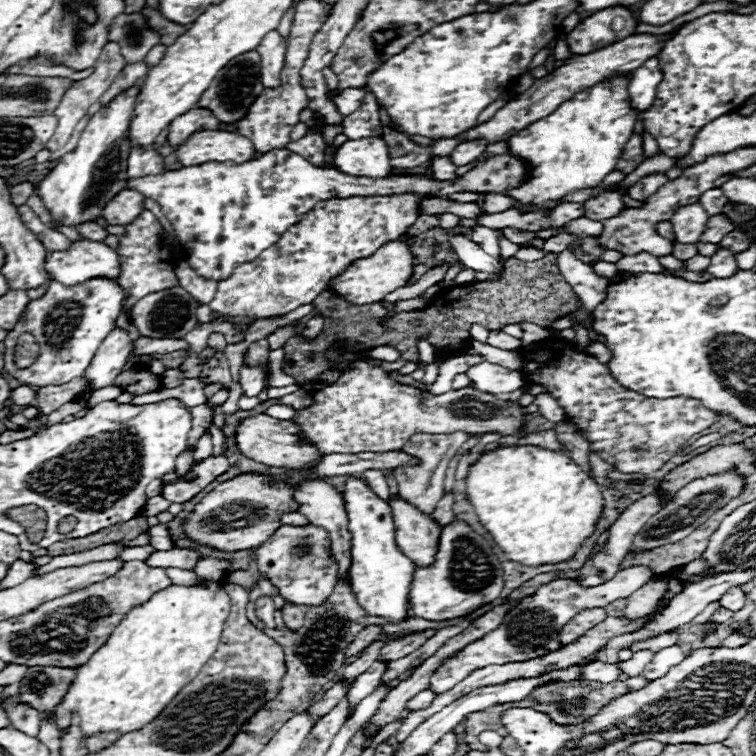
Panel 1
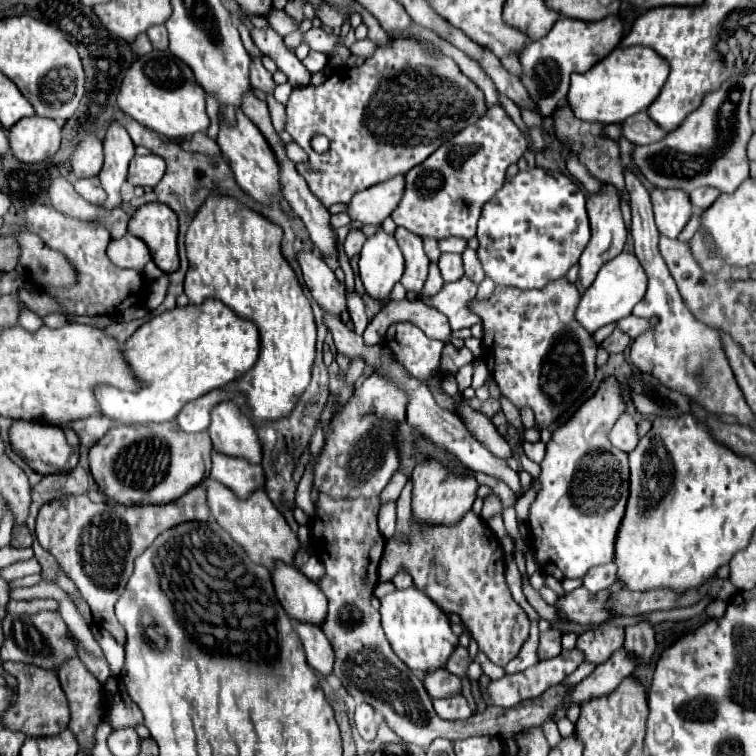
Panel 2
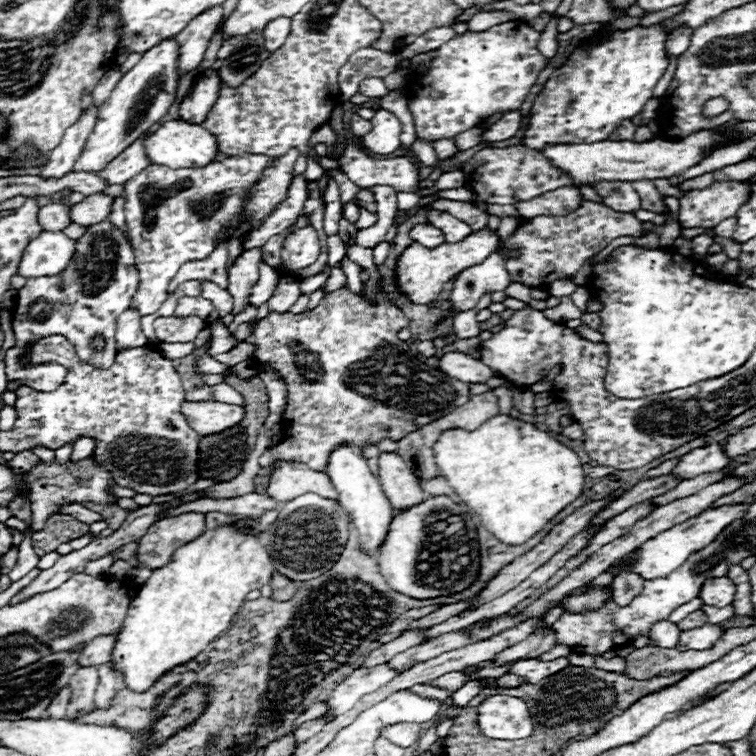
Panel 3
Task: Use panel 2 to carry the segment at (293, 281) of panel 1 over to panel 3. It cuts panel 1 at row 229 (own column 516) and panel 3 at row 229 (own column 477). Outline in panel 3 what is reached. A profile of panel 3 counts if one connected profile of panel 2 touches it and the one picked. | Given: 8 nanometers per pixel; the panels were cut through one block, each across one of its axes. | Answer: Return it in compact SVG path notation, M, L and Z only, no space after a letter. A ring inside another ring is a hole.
M308 226L300 228L284 240L282 260L286 260L286 266L294 270L314 264L318 254L320 254L320 242L314 228L308 228Z

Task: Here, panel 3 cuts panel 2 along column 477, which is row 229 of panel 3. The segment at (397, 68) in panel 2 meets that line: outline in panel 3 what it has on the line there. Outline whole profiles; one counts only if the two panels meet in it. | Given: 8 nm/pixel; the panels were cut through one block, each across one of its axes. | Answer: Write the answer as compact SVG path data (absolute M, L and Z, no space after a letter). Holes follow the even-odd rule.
M108 220L86 228L84 236L76 240L76 252L64 272L60 272L58 276L28 278L26 284L18 290L12 314L12 330L16 346L8 350L4 358L8 380L24 380L26 386L40 392L50 392L60 384L64 384L68 370L62 364L56 362L38 366L22 364L22 354L26 346L52 334L66 336L86 364L108 370L116 358L116 340L114 340L116 320L126 308L130 308L136 290L138 290L138 270L134 250L124 232L114 224L110 224ZM94 332L106 336L106 350L90 352L90 338L94 336Z

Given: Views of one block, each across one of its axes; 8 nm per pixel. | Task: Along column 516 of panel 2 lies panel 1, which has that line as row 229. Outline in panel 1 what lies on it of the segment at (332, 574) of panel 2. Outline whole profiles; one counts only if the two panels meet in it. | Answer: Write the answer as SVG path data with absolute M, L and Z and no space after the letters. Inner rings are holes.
M722 214L710 216L710 220L706 224L706 232L702 232L702 236L700 236L700 242L714 242L714 244L718 244L732 230L734 230L734 224L728 218L724 218Z

